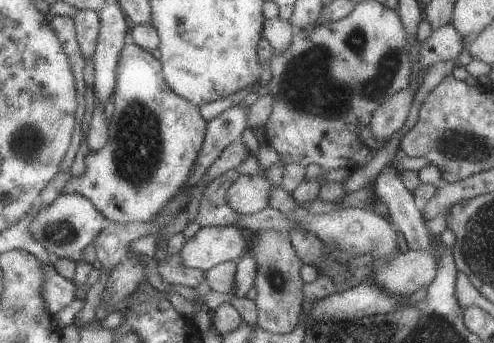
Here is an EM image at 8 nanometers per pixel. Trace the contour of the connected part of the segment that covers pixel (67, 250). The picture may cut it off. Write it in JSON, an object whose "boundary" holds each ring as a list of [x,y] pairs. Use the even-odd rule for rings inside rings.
{"boundary":[[[60,194],[48,207],[38,210],[29,228],[32,237],[46,248],[50,257],[76,262],[100,231],[110,224],[111,221],[107,220],[88,198],[80,194]]]}

